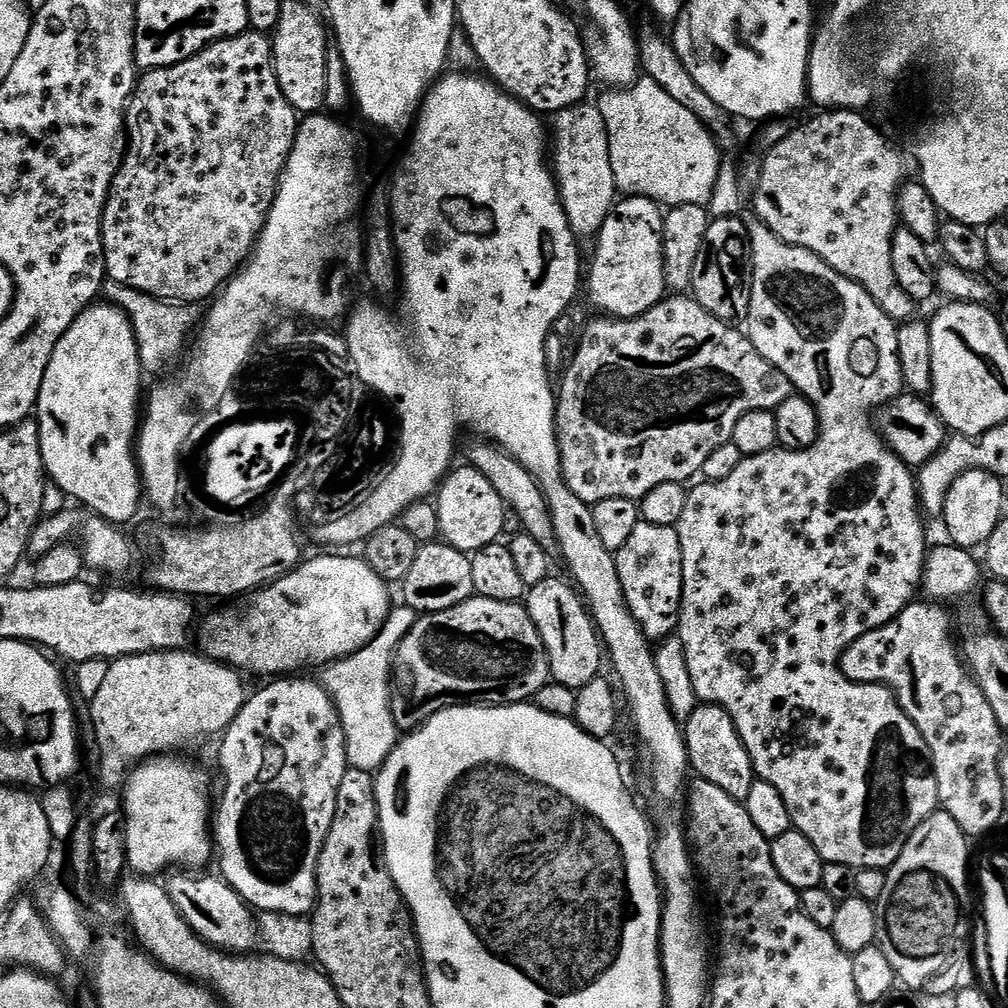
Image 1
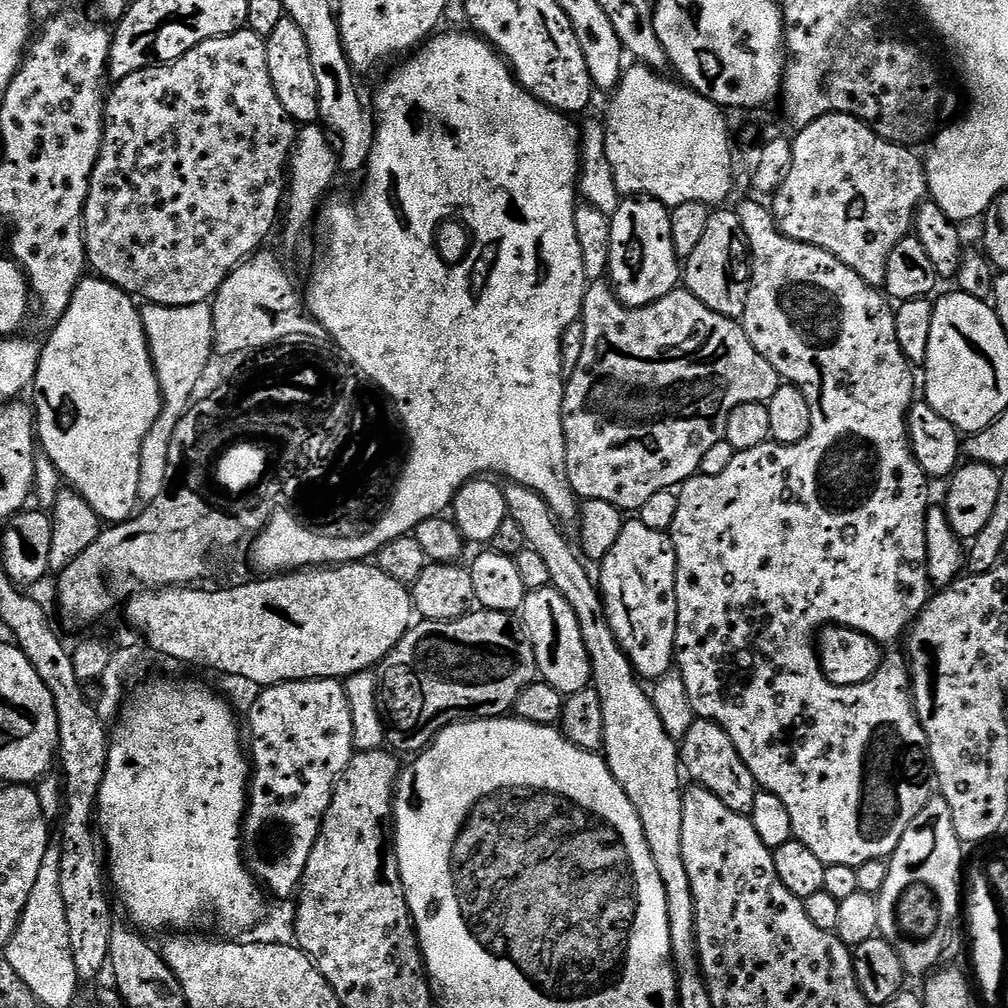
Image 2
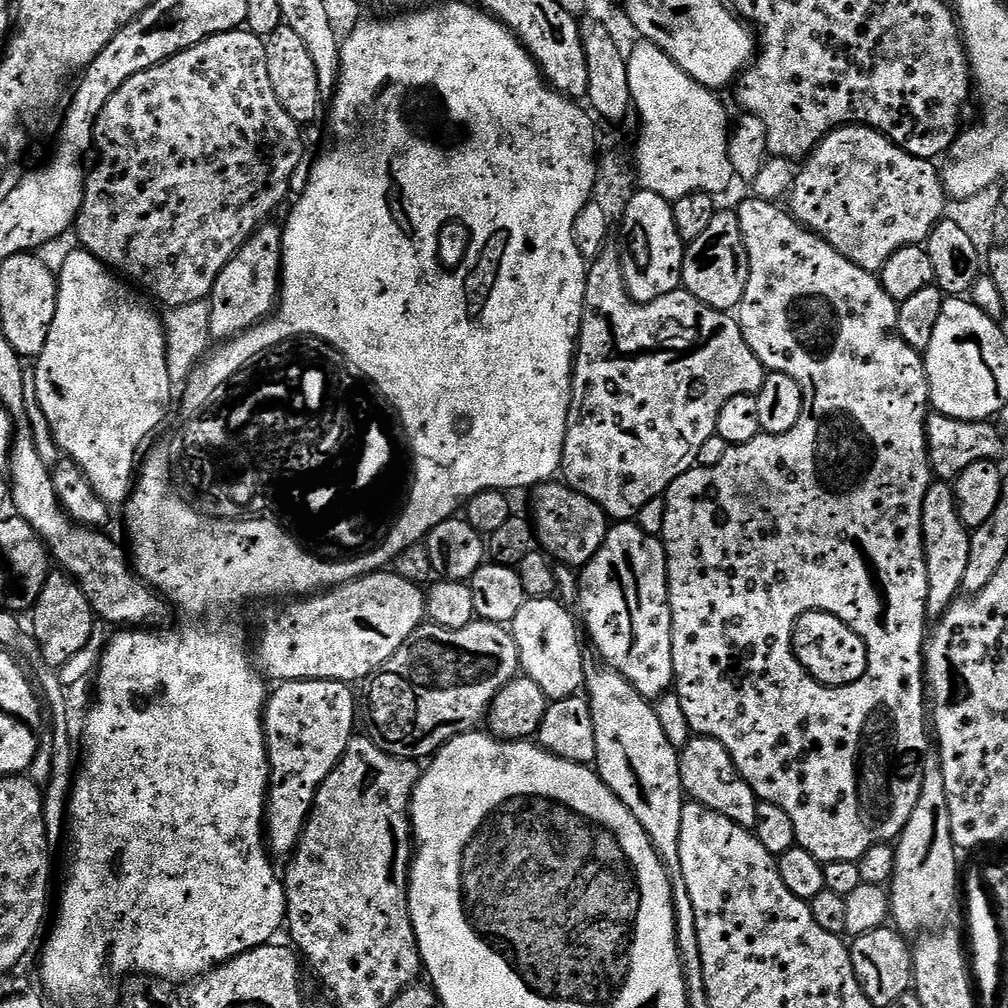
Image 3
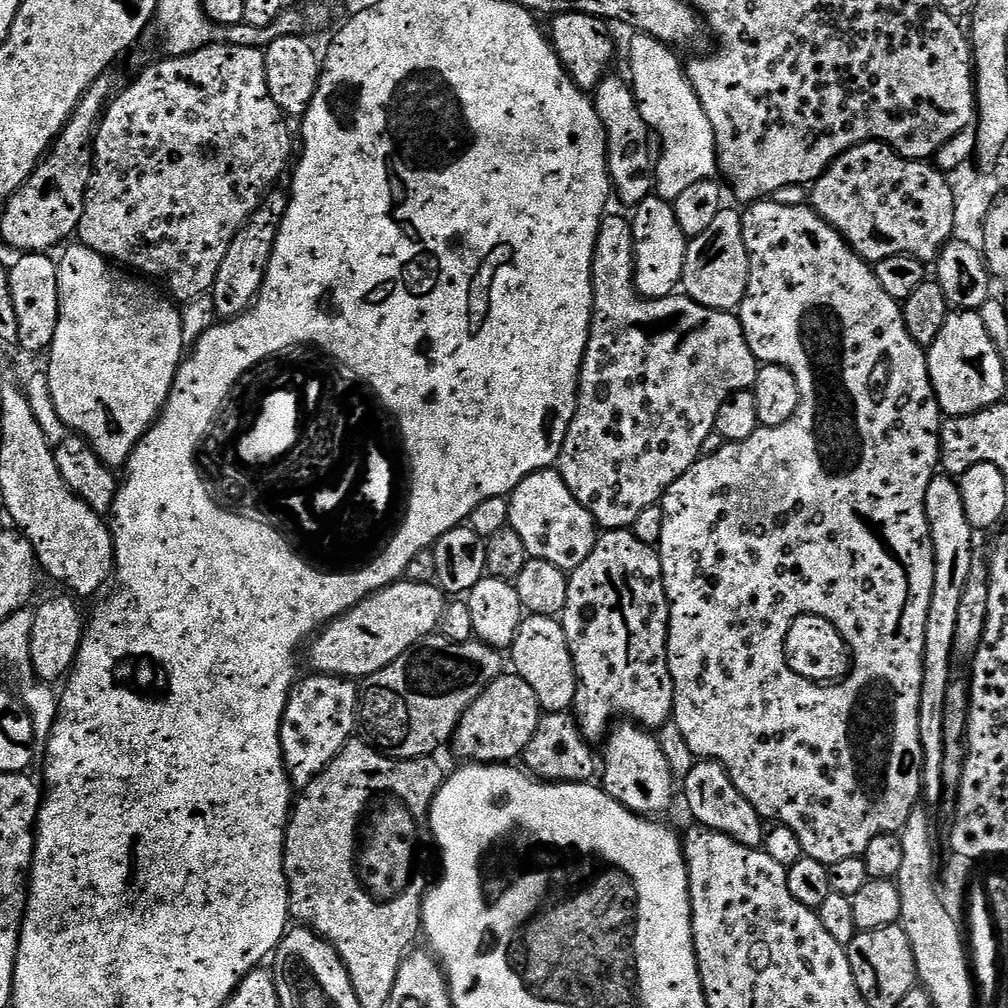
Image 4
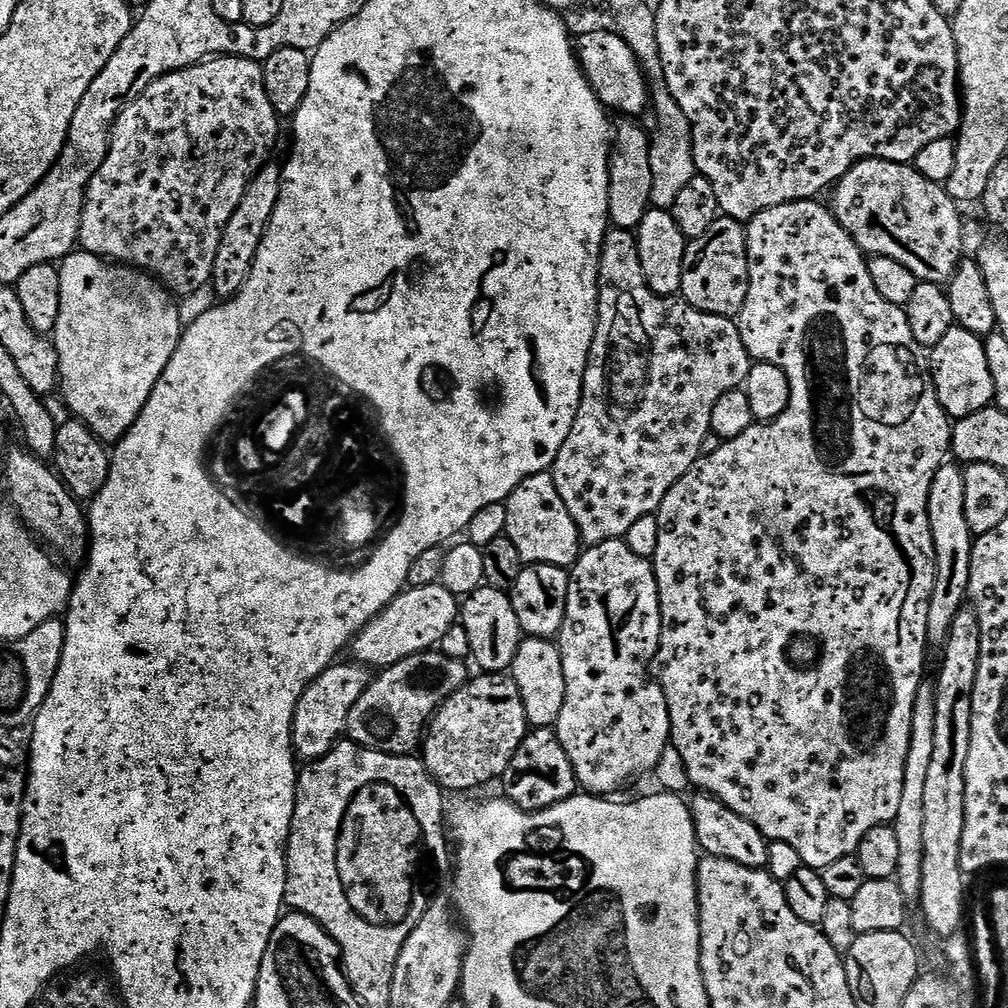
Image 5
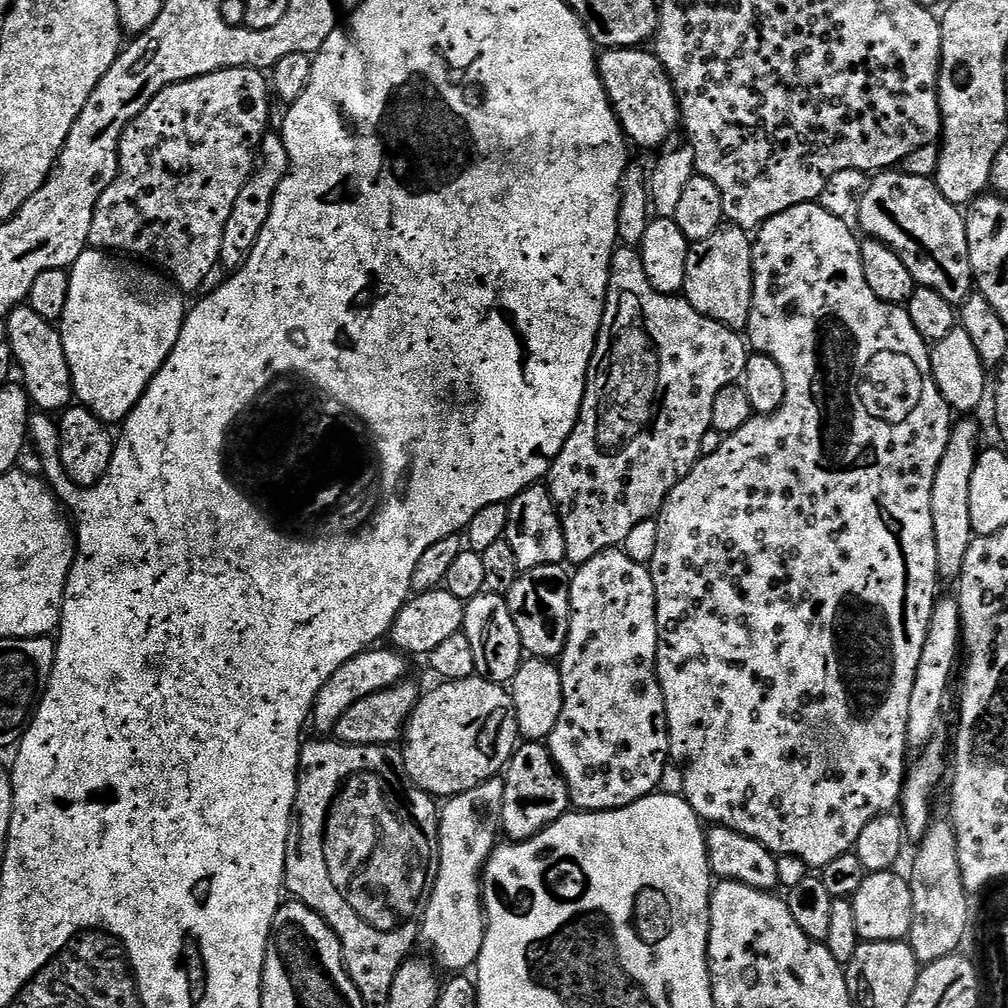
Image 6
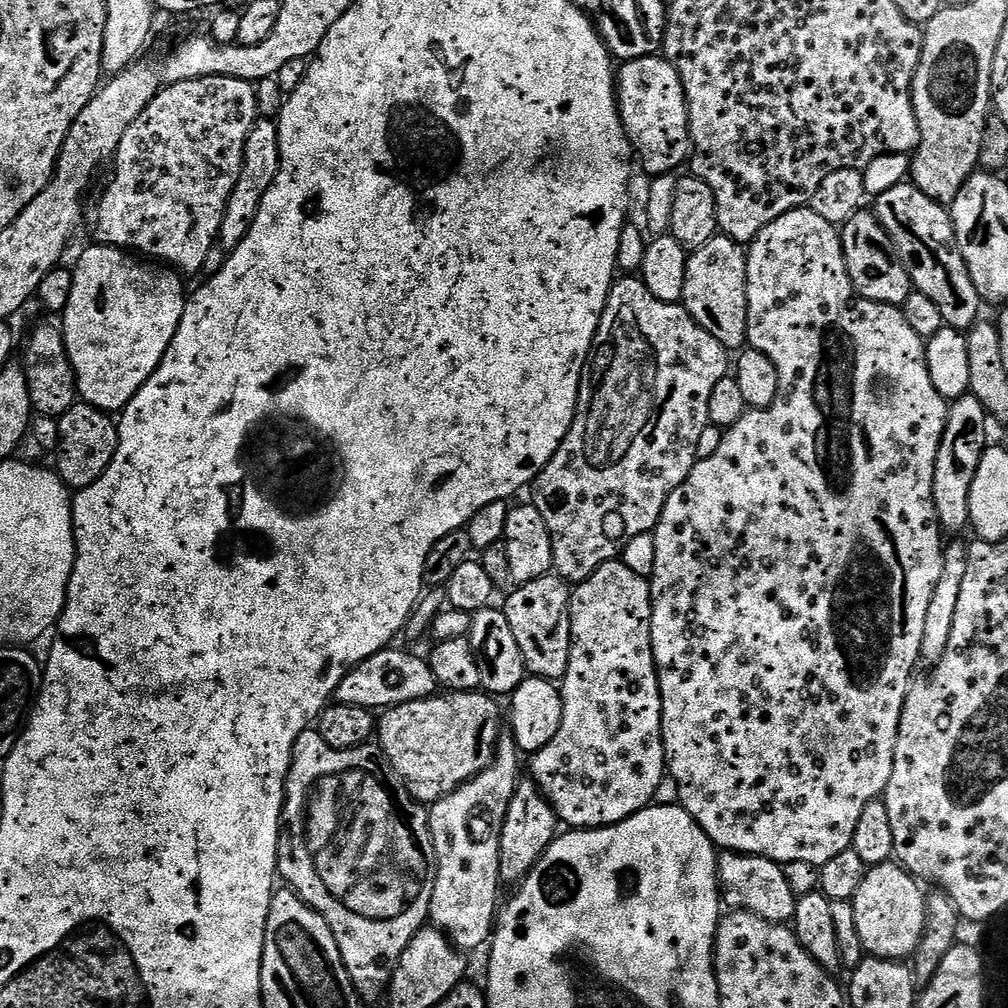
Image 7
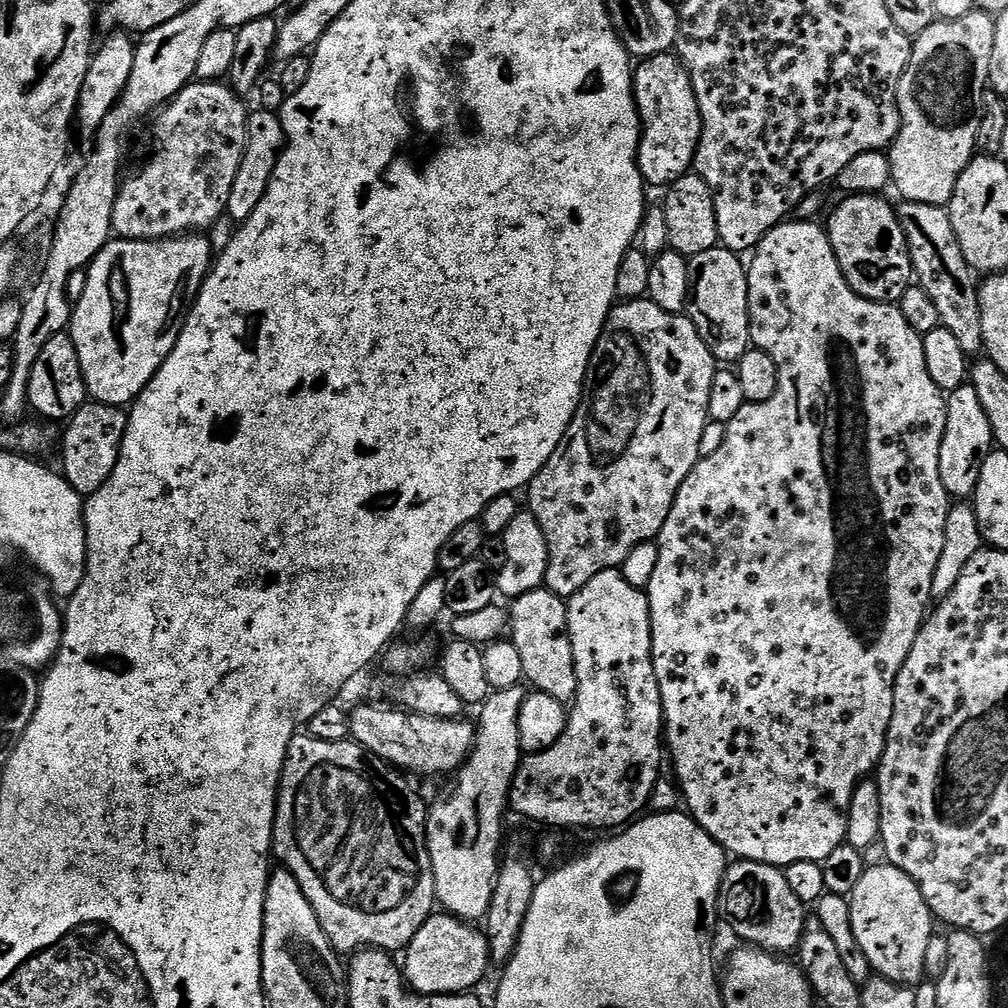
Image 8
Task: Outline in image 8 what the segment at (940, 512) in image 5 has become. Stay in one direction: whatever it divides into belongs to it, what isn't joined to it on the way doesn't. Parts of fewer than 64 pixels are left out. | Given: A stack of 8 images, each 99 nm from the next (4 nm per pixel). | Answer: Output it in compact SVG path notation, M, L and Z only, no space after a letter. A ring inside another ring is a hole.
M965 382L962 386L958 386L958 390L947 393L946 399L948 401L946 434L942 434L942 450L940 451L938 470L942 478L942 486L948 491L949 497L968 498L975 493L978 486L978 474L982 474L982 462L986 462L986 458L994 450L992 427L990 418L986 418L986 410L982 410L982 401L978 399L978 390L974 390L971 383Z

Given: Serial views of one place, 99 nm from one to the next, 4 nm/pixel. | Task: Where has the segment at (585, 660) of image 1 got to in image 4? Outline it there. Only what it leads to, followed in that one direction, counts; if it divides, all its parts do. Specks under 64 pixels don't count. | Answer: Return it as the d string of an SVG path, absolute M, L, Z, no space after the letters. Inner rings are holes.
M525 615L510 649L510 664L515 675L524 679L534 690L541 713L567 712L576 697L576 671L566 642L563 623L554 616Z

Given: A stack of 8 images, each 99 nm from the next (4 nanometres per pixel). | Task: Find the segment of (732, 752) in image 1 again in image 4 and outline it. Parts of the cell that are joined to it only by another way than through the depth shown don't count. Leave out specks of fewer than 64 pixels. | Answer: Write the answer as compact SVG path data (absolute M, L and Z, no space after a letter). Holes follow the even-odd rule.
M697 759L690 774L682 779L684 800L688 803L688 812L695 823L702 828L709 828L718 834L726 834L734 838L742 846L760 848L764 842L765 821L760 819L758 810L738 794L738 788L729 774L716 760Z

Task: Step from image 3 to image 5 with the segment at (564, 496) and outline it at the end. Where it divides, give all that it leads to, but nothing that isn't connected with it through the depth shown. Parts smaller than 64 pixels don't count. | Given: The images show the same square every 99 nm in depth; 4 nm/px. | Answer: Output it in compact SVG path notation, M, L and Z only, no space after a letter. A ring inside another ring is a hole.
M551 471L539 472L522 481L504 501L506 506L506 530L504 535L514 542L515 549L521 554L525 565L549 564L559 568L571 569L582 551L582 541L578 526L574 524L574 518L570 516L570 510L566 508L566 502L562 500L562 494L558 492L558 486L554 484Z

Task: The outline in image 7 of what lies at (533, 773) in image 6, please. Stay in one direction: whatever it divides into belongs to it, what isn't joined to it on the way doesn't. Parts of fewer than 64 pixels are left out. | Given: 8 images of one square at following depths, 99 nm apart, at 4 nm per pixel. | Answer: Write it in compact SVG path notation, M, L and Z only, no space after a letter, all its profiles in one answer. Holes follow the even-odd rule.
M521 779L514 790L514 798L510 798L502 826L502 838L500 839L501 885L516 886L521 880L525 880L557 835L558 821L552 804L544 797L535 780Z

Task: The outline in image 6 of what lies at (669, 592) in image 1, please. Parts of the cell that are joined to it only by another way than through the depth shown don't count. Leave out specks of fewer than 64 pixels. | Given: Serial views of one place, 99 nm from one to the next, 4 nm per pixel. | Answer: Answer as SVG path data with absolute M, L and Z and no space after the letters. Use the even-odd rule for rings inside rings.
M622 550L603 552L590 562L579 565L571 573L572 585L570 586L570 634L566 638L564 652L558 658L560 677L562 678L562 715L558 717L558 726L546 741L550 754L562 774L568 787L568 798L573 809L582 812L609 812L630 806L642 798L653 795L659 789L660 779L665 767L670 764L668 751L668 719L664 705L664 692L656 680L656 651L658 650L658 622L656 621L656 591L652 581L652 573L647 567L634 558L627 556Z

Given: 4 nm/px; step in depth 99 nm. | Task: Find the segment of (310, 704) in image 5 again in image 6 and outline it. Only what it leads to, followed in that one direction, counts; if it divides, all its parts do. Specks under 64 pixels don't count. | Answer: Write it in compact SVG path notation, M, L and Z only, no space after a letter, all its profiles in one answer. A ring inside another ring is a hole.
M373 646L367 652L350 658L350 662L338 666L338 670L330 674L330 682L326 682L322 690L318 690L318 698L314 702L310 717L311 727L316 727L320 731L317 733L320 734L331 733L336 727L338 718L342 718L342 714L346 714L346 710L354 706L354 702L370 694L378 694L378 690L392 688L401 683L407 677L404 675L408 672L408 663L410 660L405 653L388 646Z

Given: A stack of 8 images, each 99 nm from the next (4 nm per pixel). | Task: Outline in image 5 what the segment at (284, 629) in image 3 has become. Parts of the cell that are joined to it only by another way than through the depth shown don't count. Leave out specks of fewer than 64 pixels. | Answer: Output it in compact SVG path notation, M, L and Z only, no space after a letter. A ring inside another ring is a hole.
M441 583L430 586L418 586L408 588L396 596L387 606L385 606L373 620L357 634L356 639L350 645L350 652L353 652L355 659L359 663L372 670L383 670L402 662L402 658L410 658L419 652L426 652L435 649L439 645L441 638L458 623L461 605L450 590L446 590Z

